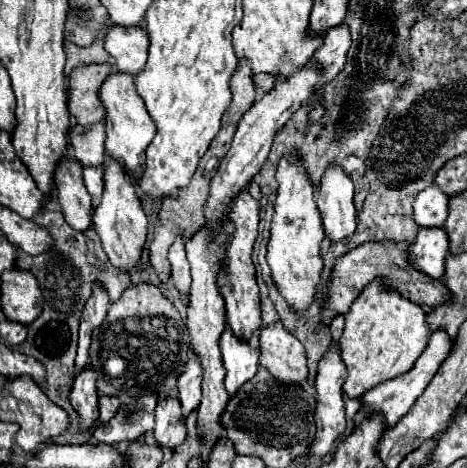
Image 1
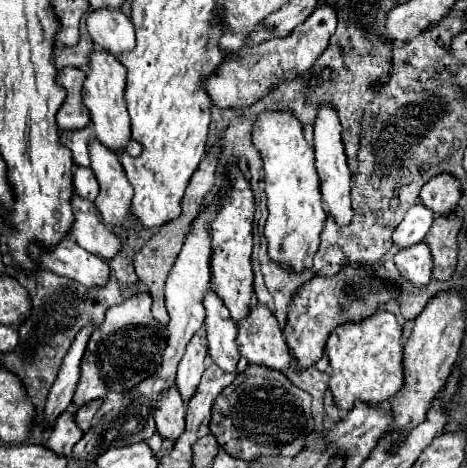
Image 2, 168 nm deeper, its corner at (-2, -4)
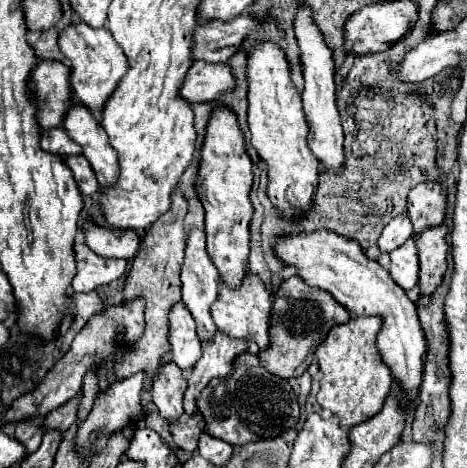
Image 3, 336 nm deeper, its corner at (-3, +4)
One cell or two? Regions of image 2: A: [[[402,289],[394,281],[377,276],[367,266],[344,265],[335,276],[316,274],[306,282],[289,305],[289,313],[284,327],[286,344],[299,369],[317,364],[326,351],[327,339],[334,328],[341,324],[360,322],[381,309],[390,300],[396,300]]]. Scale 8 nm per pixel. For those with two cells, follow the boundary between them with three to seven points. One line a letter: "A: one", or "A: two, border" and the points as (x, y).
A: one

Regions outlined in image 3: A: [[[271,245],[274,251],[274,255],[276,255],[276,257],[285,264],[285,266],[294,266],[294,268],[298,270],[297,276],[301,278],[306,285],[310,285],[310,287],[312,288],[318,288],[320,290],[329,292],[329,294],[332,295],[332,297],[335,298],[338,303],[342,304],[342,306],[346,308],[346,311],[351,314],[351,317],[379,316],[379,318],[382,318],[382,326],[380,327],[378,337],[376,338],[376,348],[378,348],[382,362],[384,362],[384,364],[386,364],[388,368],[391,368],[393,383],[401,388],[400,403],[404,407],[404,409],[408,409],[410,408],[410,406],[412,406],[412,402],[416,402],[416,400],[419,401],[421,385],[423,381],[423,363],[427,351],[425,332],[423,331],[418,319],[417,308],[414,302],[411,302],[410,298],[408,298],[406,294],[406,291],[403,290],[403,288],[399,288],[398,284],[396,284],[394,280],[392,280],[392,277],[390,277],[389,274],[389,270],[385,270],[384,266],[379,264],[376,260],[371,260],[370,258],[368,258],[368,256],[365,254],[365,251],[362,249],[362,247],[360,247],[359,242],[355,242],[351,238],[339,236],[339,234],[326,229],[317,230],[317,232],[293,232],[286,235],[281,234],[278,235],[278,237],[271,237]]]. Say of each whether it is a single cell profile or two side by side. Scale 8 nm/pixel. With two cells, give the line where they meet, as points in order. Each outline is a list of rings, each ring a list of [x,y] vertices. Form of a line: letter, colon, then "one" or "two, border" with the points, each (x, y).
A: one

